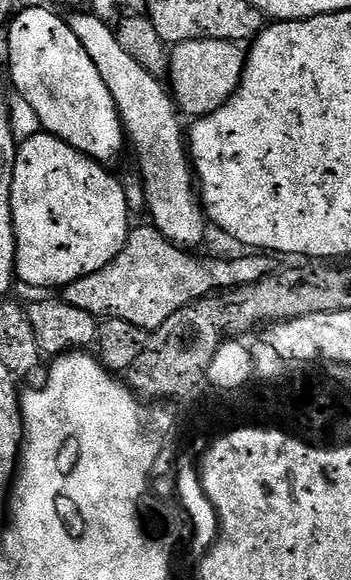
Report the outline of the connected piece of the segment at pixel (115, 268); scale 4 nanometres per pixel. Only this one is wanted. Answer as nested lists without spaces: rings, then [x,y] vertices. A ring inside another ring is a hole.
[[[133,225],[122,252],[118,252],[106,268],[63,287],[62,297],[65,302],[74,304],[74,308],[82,308],[82,312],[90,312],[98,320],[130,320],[130,324],[151,332],[174,316],[174,312],[200,298],[209,297],[213,292],[234,290],[237,286],[249,286],[269,277],[277,269],[275,261],[275,257],[264,252],[244,252],[241,258],[199,258],[191,249],[177,246],[162,236],[155,226]]]

